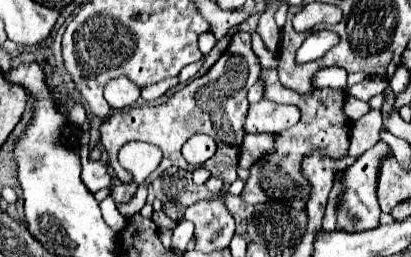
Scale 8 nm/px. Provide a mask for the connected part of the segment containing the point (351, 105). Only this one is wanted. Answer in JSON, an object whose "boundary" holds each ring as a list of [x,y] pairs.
{"boundary":[[[349,95],[347,99],[345,99],[345,115],[351,119],[351,121],[355,121],[355,119],[359,119],[363,113],[367,113],[369,111],[369,105],[367,103],[363,103],[363,101],[359,101],[359,99],[355,99],[353,95]]]}

